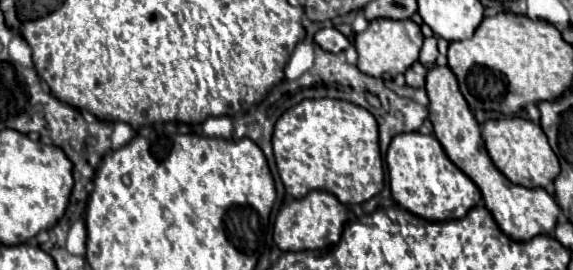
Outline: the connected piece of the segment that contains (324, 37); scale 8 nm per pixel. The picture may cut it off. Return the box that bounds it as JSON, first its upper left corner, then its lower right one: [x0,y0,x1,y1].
[315,27,349,53]

